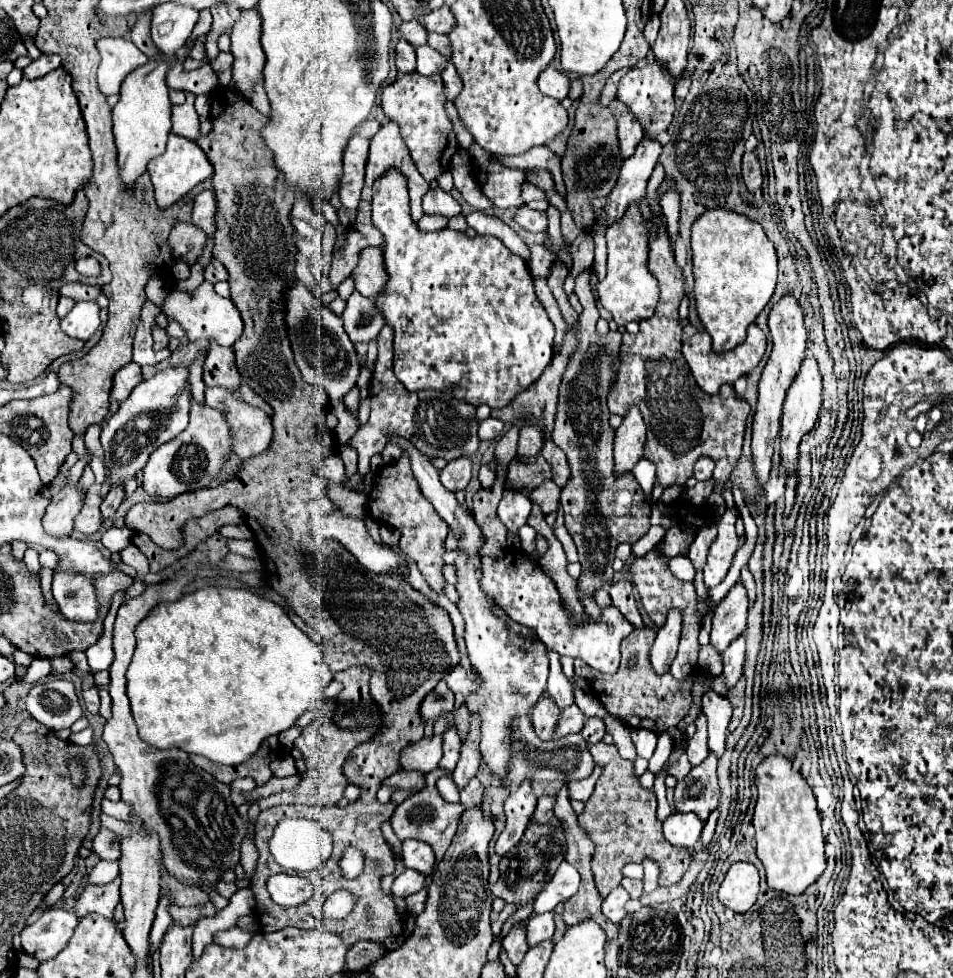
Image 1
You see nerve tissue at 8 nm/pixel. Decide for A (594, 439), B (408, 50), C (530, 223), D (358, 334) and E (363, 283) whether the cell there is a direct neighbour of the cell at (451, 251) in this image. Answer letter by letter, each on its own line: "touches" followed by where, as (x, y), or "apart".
A: touches (547, 314)
B: apart
C: apart
D: touches (380, 309)
E: touches (385, 269)

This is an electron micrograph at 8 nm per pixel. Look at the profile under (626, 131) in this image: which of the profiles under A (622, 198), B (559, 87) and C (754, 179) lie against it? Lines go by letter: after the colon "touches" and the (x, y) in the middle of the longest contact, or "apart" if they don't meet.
A: touches (635, 148)
B: apart
C: apart

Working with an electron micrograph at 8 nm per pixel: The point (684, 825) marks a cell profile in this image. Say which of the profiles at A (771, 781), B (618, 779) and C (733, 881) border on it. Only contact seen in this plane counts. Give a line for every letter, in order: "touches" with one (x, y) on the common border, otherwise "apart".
A: apart
B: touches (669, 842)
C: apart

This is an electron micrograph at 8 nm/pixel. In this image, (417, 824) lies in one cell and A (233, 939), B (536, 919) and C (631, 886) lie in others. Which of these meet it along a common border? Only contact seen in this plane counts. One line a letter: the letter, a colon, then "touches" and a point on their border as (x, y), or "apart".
A: apart
B: apart
C: apart

